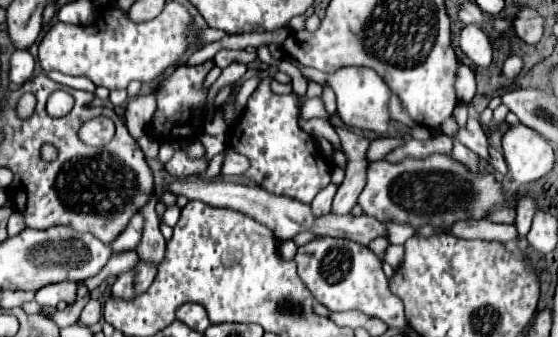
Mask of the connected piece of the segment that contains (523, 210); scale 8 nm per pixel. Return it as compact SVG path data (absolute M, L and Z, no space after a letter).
M523 196L523 198L519 198L519 202L517 202L517 220L515 220L515 226L517 226L521 238L527 236L535 212L537 212L535 198L531 198L531 196Z

